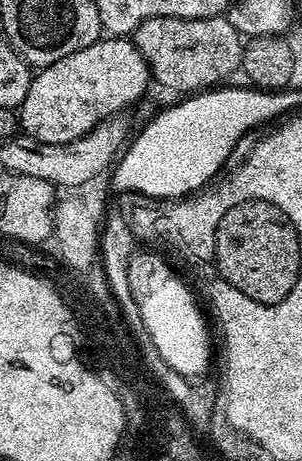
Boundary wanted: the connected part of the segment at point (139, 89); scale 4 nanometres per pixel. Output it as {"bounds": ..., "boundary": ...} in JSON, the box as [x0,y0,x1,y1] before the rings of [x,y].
{"bounds":[18,37,150,143],"boundary":[[[101,37],[94,45],[62,57],[50,65],[39,68],[33,74],[30,89],[18,108],[18,127],[23,134],[47,143],[69,143],[86,133],[90,133],[99,123],[124,113],[131,103],[136,103],[144,95],[150,84],[148,63],[128,37]]]}

